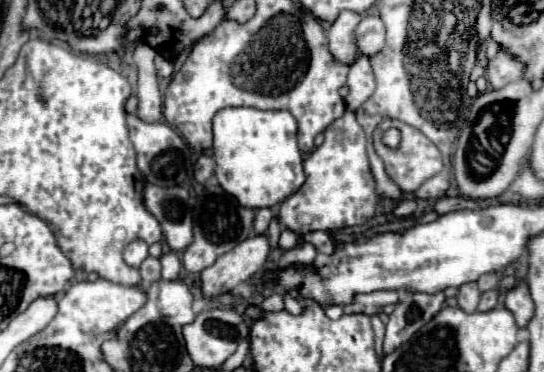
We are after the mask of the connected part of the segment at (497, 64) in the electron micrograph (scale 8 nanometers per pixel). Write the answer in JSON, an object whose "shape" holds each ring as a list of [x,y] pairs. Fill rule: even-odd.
{"shape":[[[499,51],[495,55],[495,59],[489,61],[487,73],[485,73],[485,77],[493,89],[501,89],[507,83],[517,81],[521,75],[523,75],[523,65],[519,65],[509,53],[503,53],[503,51]]]}

